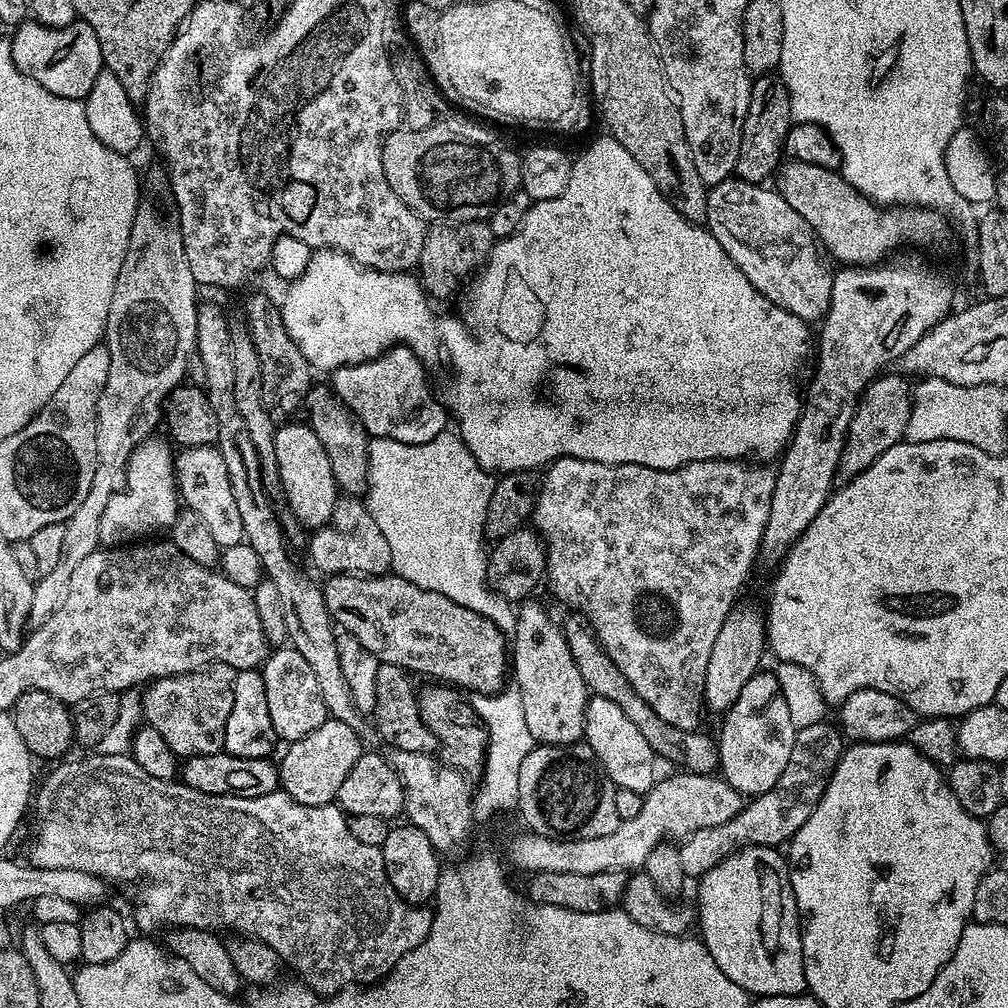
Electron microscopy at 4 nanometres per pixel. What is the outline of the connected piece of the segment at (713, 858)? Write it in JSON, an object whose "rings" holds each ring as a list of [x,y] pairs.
{"rings":[[[823,720],[797,729],[790,759],[782,775],[769,792],[751,799],[738,815],[722,826],[699,828],[679,845],[679,858],[685,877],[699,878],[720,860],[743,847],[779,847],[791,841],[793,834],[817,808],[833,776],[844,749],[844,738],[834,725]]]}

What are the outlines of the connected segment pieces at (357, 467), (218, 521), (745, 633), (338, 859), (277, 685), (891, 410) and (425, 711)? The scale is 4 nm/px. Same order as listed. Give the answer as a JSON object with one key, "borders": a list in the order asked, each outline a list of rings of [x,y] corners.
{"borders":[[[[313,386],[308,389],[307,412],[306,422],[314,430],[314,434],[318,434],[318,442],[322,442],[326,458],[330,458],[330,470],[334,470],[337,489],[349,497],[359,497],[368,486],[368,433],[354,413],[337,398],[331,387]]],[[[185,447],[180,453],[174,460],[176,486],[179,499],[186,505],[187,511],[198,514],[198,518],[206,522],[211,537],[220,549],[241,543],[244,540],[242,517],[238,514],[238,506],[234,502],[234,490],[230,490],[230,474],[226,474],[226,462],[219,447]]],[[[733,607],[732,612],[722,622],[722,630],[718,630],[718,638],[714,642],[714,650],[710,650],[710,666],[706,666],[706,686],[704,687],[704,703],[707,711],[723,714],[728,707],[742,694],[742,686],[751,676],[761,671],[760,659],[766,656],[766,620],[756,608]]],[[[88,754],[85,760],[72,760],[67,762],[60,762],[55,765],[56,768],[44,780],[44,785],[39,785],[38,791],[34,796],[34,812],[36,808],[36,820],[40,825],[36,828],[36,849],[32,852],[30,857],[31,863],[38,868],[73,868],[74,870],[86,870],[86,874],[94,874],[100,876],[106,882],[112,880],[136,880],[141,876],[144,880],[149,880],[149,884],[141,890],[136,896],[136,924],[141,928],[141,933],[152,934],[155,928],[160,928],[166,924],[168,926],[175,926],[177,929],[182,928],[202,928],[205,930],[220,930],[216,928],[233,928],[236,932],[241,932],[244,938],[251,938],[253,940],[260,940],[266,946],[270,946],[277,952],[279,958],[285,965],[289,964],[296,972],[340,972],[340,976],[344,982],[355,982],[360,986],[371,986],[384,979],[402,957],[410,950],[414,950],[414,946],[418,946],[425,938],[426,934],[430,934],[430,926],[432,925],[433,909],[428,906],[421,906],[418,904],[407,904],[405,900],[401,900],[397,896],[394,886],[390,886],[390,878],[384,872],[384,859],[380,853],[379,848],[368,846],[367,844],[358,841],[358,839],[351,836],[348,829],[349,819],[345,813],[341,811],[335,803],[323,804],[322,806],[302,806],[302,802],[294,802],[292,798],[287,796],[283,790],[277,790],[270,794],[262,794],[258,798],[242,798],[241,796],[211,796],[210,794],[202,794],[197,788],[189,788],[183,782],[164,783],[159,780],[154,780],[150,774],[146,774],[146,770],[142,770],[142,766],[138,766],[138,762],[133,760],[131,755],[124,754],[124,756],[96,756],[100,754]]],[[[277,647],[265,659],[262,675],[266,684],[266,703],[270,709],[270,722],[274,722],[274,730],[281,741],[291,742],[298,738],[306,738],[310,730],[318,730],[318,726],[322,726],[322,722],[329,719],[326,702],[322,702],[318,678],[314,678],[310,662],[306,662],[306,658],[302,658],[302,654],[298,654],[296,648]]],[[[881,375],[864,389],[864,395],[856,406],[856,413],[848,427],[848,437],[840,455],[840,470],[838,473],[841,481],[852,480],[862,474],[874,463],[879,456],[886,454],[890,446],[901,443],[908,430],[908,419],[914,399],[913,389],[908,388],[909,381],[903,375]]],[[[429,683],[429,688],[421,687],[418,692],[420,717],[434,734],[438,745],[438,756],[449,768],[467,774],[469,777],[484,772],[484,758],[488,750],[488,733],[471,703],[463,700],[461,693],[450,686]]]]}

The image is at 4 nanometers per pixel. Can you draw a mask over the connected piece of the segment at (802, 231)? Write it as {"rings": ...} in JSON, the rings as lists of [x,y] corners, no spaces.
{"rings":[[[729,178],[720,184],[714,184],[708,190],[708,219],[706,227],[712,237],[726,250],[726,254],[750,278],[750,282],[774,306],[782,306],[790,314],[794,314],[802,321],[823,321],[830,306],[832,293],[833,269],[824,265],[825,253],[821,245],[812,234],[812,227],[782,198],[779,192],[768,186],[747,184],[739,178]]]}

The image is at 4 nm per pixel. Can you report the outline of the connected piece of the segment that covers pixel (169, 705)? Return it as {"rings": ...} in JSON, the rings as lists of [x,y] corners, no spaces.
{"rings":[[[206,664],[181,676],[161,676],[149,683],[144,692],[144,716],[147,723],[170,746],[177,758],[205,756],[224,751],[226,718],[234,706],[234,678],[237,669],[229,664]]]}

